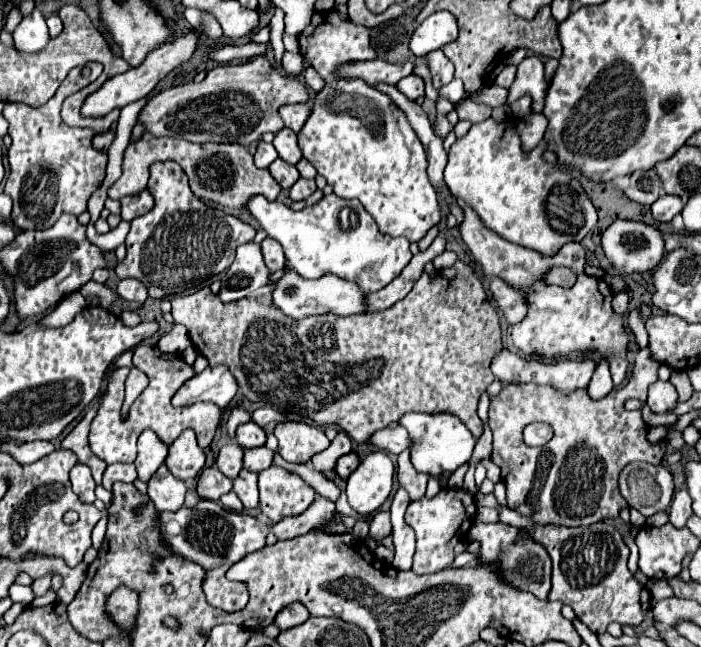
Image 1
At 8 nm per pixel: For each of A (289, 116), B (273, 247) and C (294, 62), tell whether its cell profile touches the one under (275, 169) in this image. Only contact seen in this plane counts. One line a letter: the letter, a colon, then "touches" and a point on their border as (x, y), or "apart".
A: apart
B: apart
C: apart

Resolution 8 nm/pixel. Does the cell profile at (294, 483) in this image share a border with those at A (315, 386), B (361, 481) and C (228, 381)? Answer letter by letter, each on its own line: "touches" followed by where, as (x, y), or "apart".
A: apart
B: apart
C: apart

